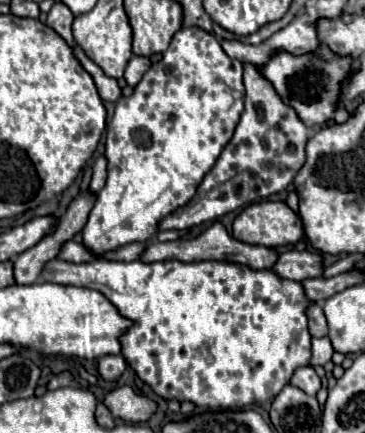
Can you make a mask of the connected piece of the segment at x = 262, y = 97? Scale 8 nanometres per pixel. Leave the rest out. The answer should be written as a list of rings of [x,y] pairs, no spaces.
[[[243,65],[243,83],[247,91],[245,111],[233,139],[227,143],[213,169],[201,181],[197,195],[187,205],[163,217],[159,223],[159,231],[189,229],[253,201],[279,193],[293,181],[293,173],[297,173],[297,169],[301,169],[301,165],[305,163],[307,127],[299,119],[295,109],[281,99],[271,81],[261,75],[257,65]]]

